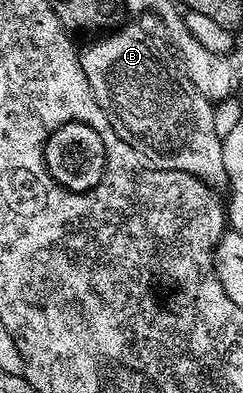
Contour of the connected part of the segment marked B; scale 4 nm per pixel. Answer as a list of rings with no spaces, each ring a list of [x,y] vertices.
[[[125,25],[122,29],[116,29],[101,35],[98,41],[91,42],[85,50],[82,48],[79,56],[91,91],[99,107],[106,112],[119,139],[123,139],[123,143],[133,147],[140,157],[156,168],[190,173],[210,187],[227,186],[227,172],[223,169],[222,134],[219,131],[217,133],[214,102],[208,101],[197,90],[195,83],[191,83],[185,64],[181,62],[172,44],[165,42],[164,45],[155,34],[137,25]]]

